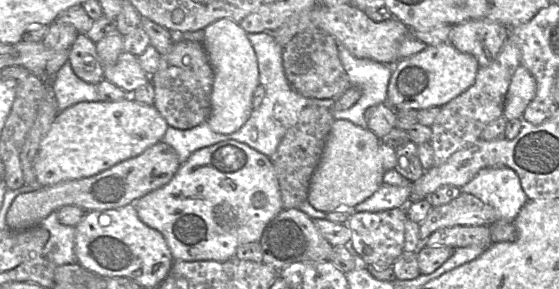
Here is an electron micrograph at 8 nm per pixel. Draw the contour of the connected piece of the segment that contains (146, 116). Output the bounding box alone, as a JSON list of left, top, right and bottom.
[34,95,168,186]

